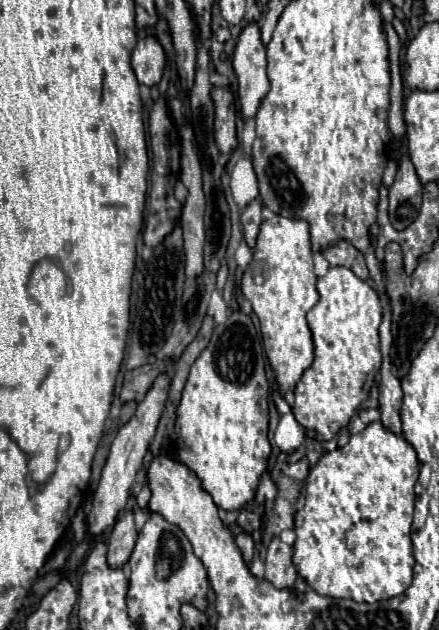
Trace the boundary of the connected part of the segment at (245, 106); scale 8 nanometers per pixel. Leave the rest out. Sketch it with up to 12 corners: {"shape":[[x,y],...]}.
{"shape":[[248,24],[234,50],[242,120],[268,94],[266,46]]}

